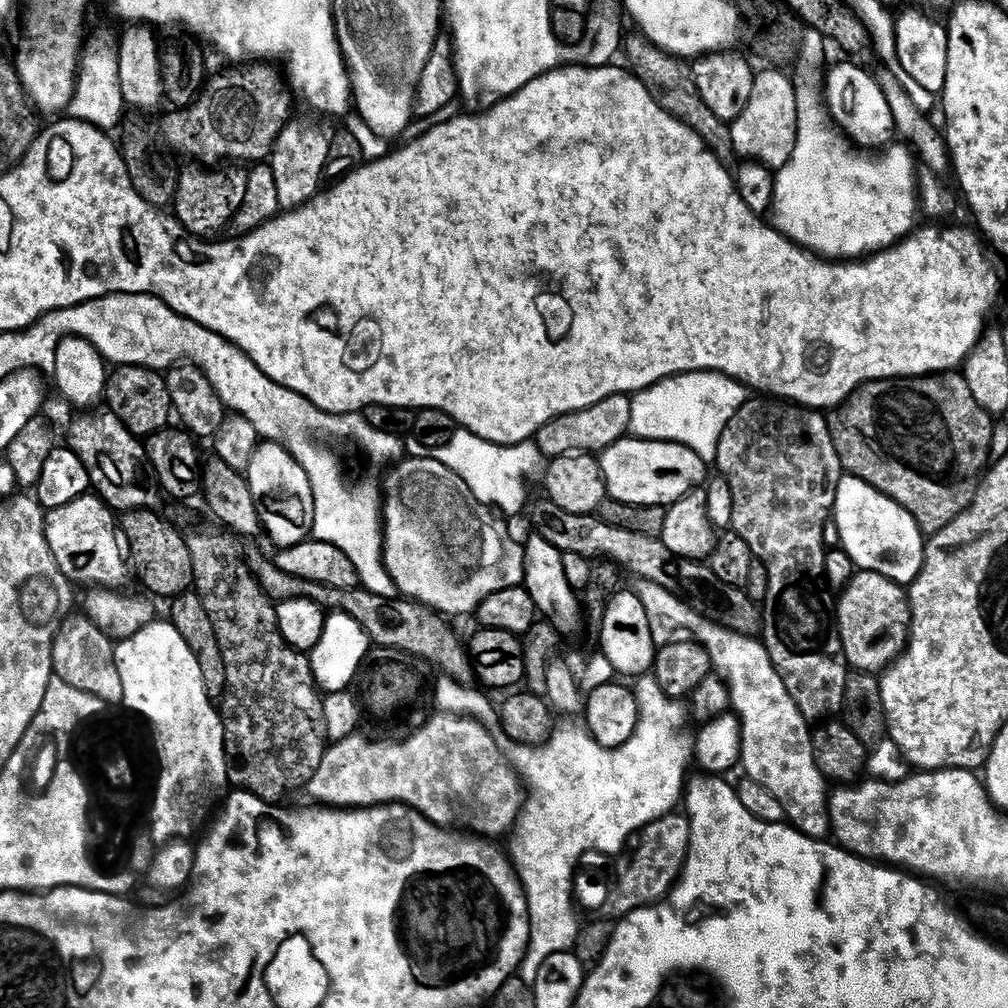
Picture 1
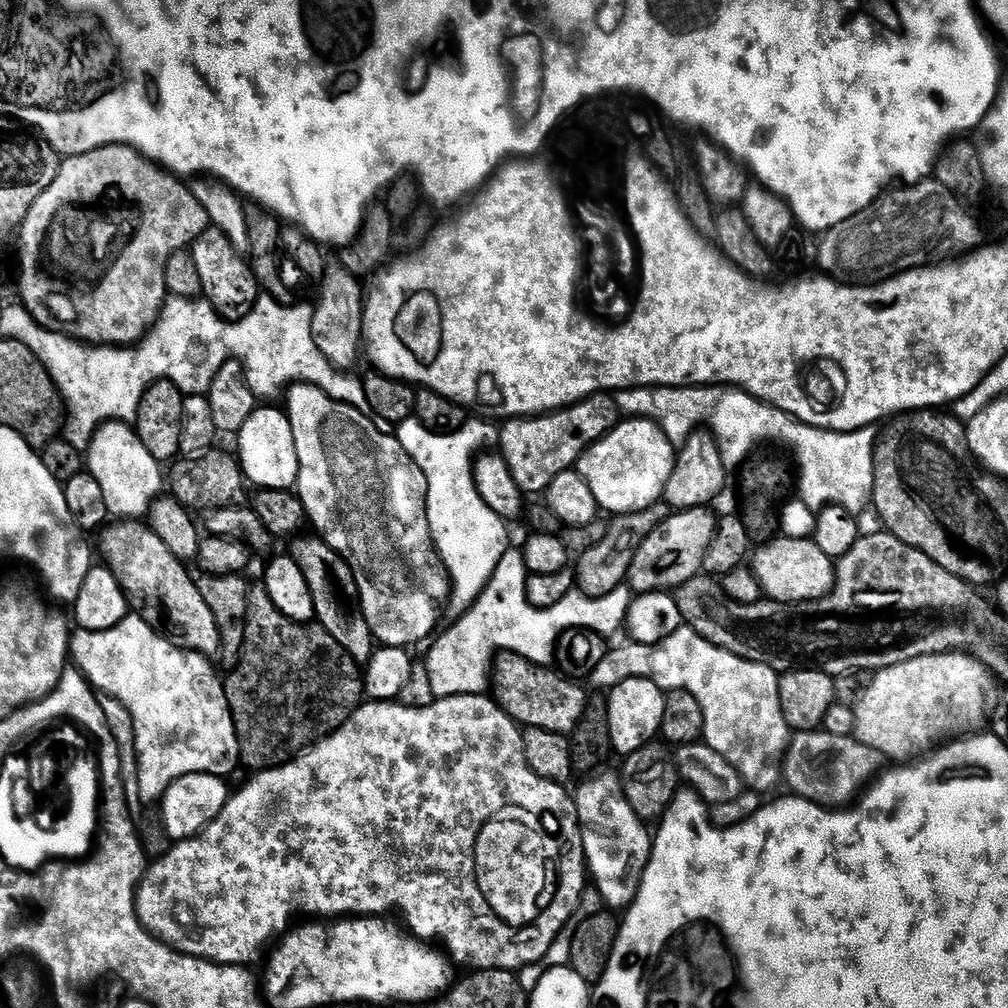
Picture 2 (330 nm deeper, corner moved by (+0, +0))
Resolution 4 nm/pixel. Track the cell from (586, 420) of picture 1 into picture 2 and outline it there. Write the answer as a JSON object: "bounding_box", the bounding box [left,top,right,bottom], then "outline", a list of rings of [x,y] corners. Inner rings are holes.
{"bounding_box":[498,395,621,494],"outline":[[[611,395],[588,396],[559,412],[503,421],[501,428],[504,429],[498,432],[498,452],[520,491],[540,494],[554,477],[569,471],[589,447],[599,442],[621,420],[621,412]]]}

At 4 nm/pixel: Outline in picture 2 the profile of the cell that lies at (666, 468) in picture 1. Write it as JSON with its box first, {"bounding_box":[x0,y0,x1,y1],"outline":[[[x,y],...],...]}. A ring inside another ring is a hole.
{"bounding_box":[576,418,675,516],"outline":[[[628,418],[580,456],[576,471],[586,482],[599,509],[620,514],[616,516],[632,516],[659,503],[673,472],[675,453],[675,445],[653,421]]]}

